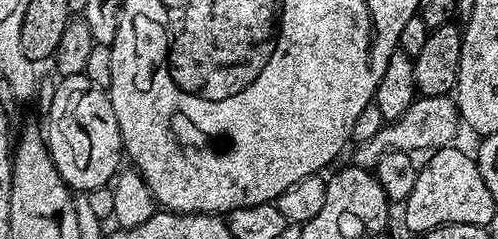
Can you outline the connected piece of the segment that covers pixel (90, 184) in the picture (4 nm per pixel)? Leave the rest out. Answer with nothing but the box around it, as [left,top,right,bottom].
[45,73,124,194]

